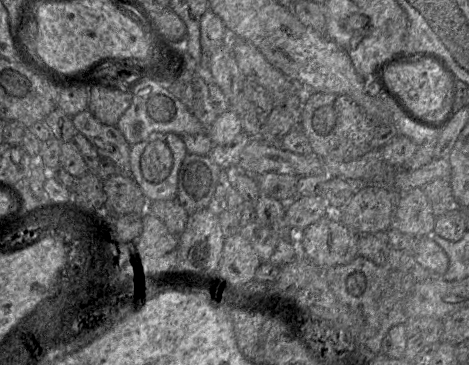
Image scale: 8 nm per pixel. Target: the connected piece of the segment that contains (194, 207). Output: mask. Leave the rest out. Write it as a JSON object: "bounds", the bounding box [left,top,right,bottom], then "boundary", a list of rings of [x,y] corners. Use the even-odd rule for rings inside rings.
{"bounds":[176,155,221,214],"boundary":[[[186,155],[178,174],[176,200],[188,214],[205,210],[213,203],[221,171],[208,155]]]}

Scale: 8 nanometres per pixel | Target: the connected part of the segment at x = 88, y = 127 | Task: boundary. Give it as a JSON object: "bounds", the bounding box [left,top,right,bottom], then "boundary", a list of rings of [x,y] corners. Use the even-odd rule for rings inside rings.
{"bounds":[71,109,131,172],"boundary":[[[88,109],[71,118],[77,133],[87,138],[100,158],[108,158],[120,172],[128,172],[131,146],[116,126],[101,123]]]}

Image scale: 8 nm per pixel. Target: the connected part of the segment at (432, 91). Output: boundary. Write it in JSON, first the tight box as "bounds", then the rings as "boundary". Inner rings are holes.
{"bounds":[380,59,448,114],"boundary":[[[406,59],[387,64],[380,69],[386,84],[416,113],[424,114],[438,108],[445,99],[448,77],[431,59]]]}

